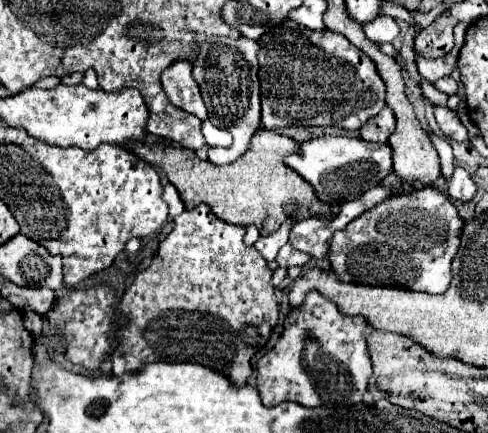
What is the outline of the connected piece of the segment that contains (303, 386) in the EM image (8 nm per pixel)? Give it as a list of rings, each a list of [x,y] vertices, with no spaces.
[[[316,291],[308,293],[306,303],[300,309],[292,309],[284,321],[284,331],[274,349],[258,361],[258,393],[266,407],[274,407],[284,401],[296,401],[304,407],[340,407],[362,403],[368,379],[372,375],[372,363],[368,357],[366,335],[368,323],[364,317],[344,317],[332,301],[320,297]]]

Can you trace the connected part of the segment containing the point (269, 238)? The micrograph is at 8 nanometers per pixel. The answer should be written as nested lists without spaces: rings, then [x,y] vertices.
[[[290,219],[290,221],[284,221],[284,225],[280,225],[278,231],[274,231],[272,235],[266,235],[266,237],[260,237],[256,241],[256,249],[260,251],[260,255],[266,259],[266,261],[274,261],[274,257],[278,255],[280,247],[288,243],[288,237],[290,237],[290,229],[296,221]]]

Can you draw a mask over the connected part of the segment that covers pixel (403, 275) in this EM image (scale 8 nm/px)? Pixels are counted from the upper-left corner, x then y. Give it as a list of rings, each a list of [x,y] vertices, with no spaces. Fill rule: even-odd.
[[[424,185],[422,189],[388,197],[388,201],[382,201],[380,205],[376,205],[376,209],[368,209],[368,213],[362,213],[360,217],[356,217],[356,221],[348,223],[346,229],[334,233],[332,271],[342,283],[380,285],[380,287],[388,285],[388,287],[400,287],[400,289],[412,289],[412,291],[426,291],[432,295],[446,293],[452,281],[450,265],[460,245],[462,227],[464,227],[464,221],[458,215],[454,203],[436,185]]]

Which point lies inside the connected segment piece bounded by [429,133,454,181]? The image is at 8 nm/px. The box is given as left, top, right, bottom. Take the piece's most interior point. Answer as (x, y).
(444, 149)

